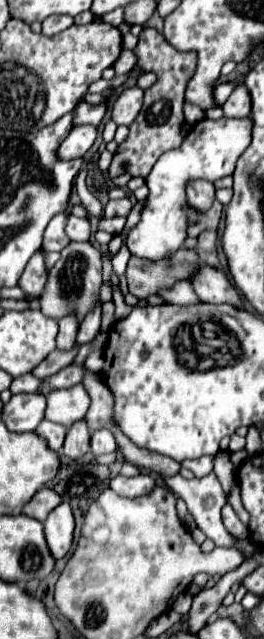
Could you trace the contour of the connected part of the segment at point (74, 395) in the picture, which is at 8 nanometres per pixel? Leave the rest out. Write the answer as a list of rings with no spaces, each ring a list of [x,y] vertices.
[[[75,385],[69,389],[59,389],[47,395],[47,411],[45,419],[71,427],[81,421],[89,409],[89,395],[83,385]]]

